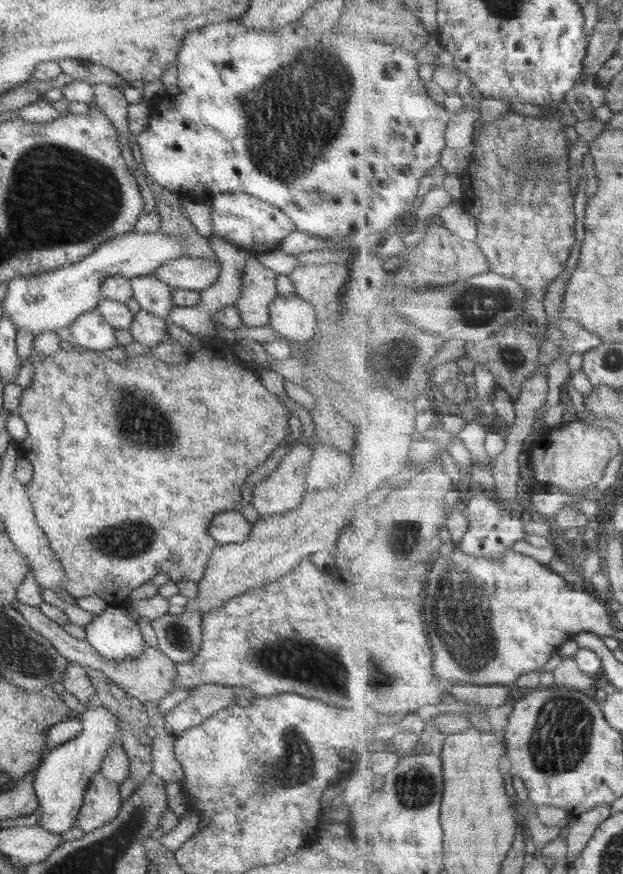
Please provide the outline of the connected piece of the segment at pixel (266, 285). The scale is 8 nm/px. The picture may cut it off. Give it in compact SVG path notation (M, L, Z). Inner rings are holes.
M255 257L245 261L241 296L233 306L238 310L245 328L268 325L268 302L277 295L276 274L265 268Z

